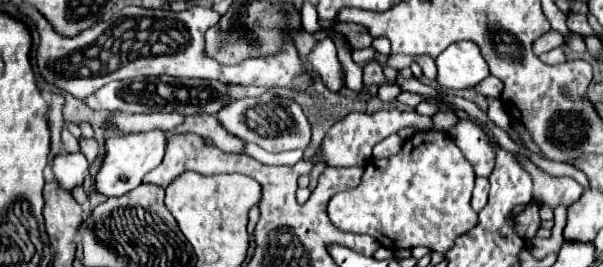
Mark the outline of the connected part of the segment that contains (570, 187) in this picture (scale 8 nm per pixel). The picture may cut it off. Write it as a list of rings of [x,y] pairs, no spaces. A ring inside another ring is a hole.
[[[519,157],[519,159],[531,173],[533,183],[535,183],[535,195],[541,197],[543,205],[557,207],[559,203],[563,203],[565,207],[569,207],[583,193],[583,187],[577,181],[573,181],[571,177],[551,177],[545,171],[541,171],[537,165],[527,161],[525,157]]]

